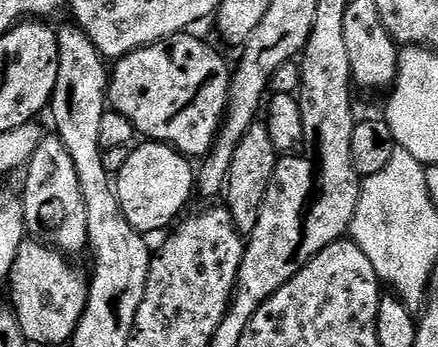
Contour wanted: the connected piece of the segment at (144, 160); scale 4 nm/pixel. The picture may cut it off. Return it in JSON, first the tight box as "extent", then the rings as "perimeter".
{"extent":[114,140,196,236],"perimeter":[[[144,140],[139,144],[130,160],[122,164],[122,172],[114,175],[114,185],[126,220],[139,234],[152,236],[155,230],[167,231],[185,213],[184,205],[194,198],[196,170],[185,155],[167,142]]]}

